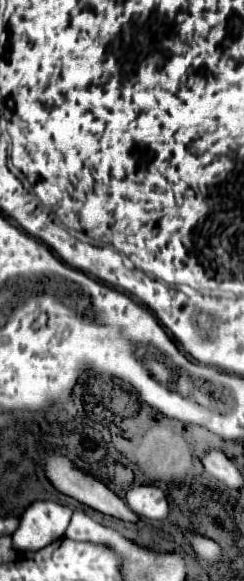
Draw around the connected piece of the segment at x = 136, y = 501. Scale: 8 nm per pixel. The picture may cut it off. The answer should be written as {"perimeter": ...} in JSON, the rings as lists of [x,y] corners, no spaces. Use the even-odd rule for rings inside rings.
{"perimeter":[[[155,485],[129,489],[125,499],[129,508],[143,519],[163,519],[169,513],[165,493]]]}

